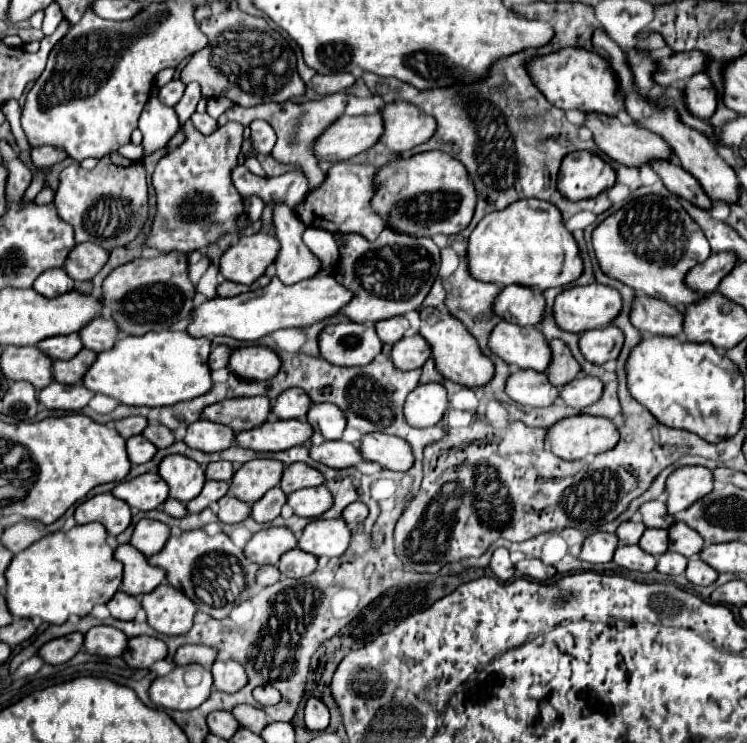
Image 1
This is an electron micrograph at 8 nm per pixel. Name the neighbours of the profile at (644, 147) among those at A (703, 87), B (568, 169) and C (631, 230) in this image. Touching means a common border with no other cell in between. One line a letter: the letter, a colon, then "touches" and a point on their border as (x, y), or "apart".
A: apart
B: touches (607, 158)
C: apart

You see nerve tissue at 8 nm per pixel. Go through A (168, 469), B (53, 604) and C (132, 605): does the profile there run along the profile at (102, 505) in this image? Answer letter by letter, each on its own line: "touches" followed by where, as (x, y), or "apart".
A: apart
B: touches (99, 523)
C: apart

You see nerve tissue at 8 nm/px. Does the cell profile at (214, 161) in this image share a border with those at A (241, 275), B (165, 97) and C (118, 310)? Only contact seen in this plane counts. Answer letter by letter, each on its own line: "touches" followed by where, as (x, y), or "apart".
A: touches (251, 231)
B: apart
C: touches (170, 251)

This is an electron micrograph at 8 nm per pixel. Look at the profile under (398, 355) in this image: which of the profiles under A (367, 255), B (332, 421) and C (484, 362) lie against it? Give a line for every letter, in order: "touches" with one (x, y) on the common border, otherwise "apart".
A: touches (412, 310)
B: apart
C: touches (423, 336)

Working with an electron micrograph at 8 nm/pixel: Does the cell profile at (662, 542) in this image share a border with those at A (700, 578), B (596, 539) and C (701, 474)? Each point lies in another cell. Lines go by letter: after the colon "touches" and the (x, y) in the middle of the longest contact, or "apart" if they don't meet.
A: apart
B: apart
C: apart

